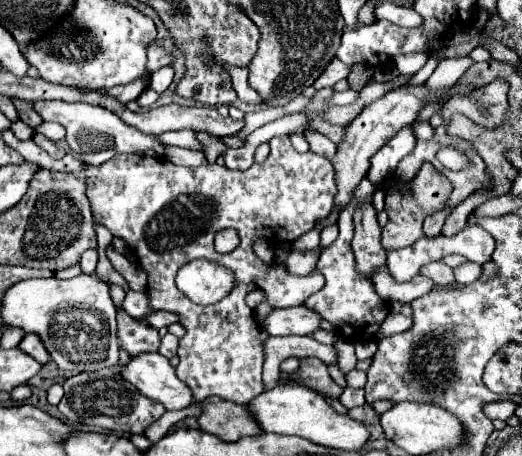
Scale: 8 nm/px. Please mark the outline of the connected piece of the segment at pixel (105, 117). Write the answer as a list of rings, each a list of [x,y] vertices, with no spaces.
[[[32,101],[34,111],[44,121],[56,121],[66,129],[66,145],[70,151],[88,165],[102,165],[118,153],[140,153],[140,155],[164,155],[164,145],[154,135],[140,133],[130,125],[122,123],[114,113],[104,107],[88,103],[64,103],[64,101]]]

